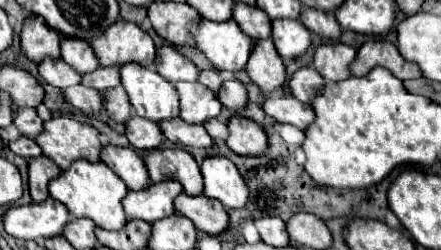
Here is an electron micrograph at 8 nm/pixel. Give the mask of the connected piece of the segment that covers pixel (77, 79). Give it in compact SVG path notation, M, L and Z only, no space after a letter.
M45 58L45 62L39 64L39 74L43 76L43 80L59 90L65 90L69 86L77 86L81 84L81 74L77 74L69 64L65 64L63 60L49 60Z

